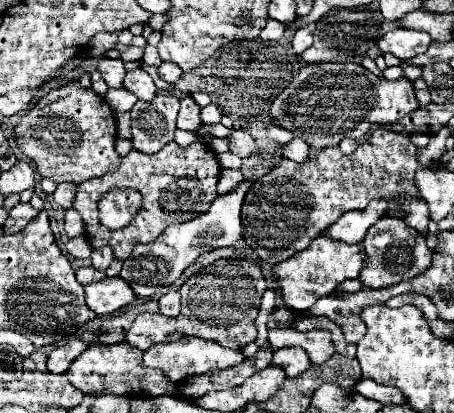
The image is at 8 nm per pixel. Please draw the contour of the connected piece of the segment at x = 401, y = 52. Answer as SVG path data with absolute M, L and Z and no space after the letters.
M396 28L386 32L376 44L382 54L394 54L400 60L408 60L412 56L418 56L428 50L430 46L430 36L420 30L406 30L406 28Z

